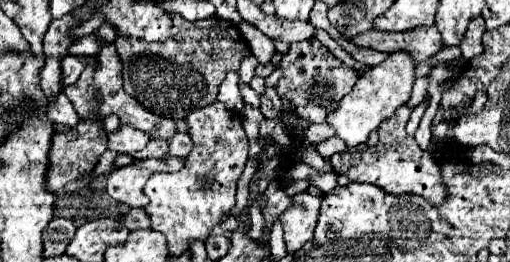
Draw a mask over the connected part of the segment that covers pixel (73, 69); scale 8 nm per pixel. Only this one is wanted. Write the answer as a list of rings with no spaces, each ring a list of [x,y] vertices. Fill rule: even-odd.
[[[69,55],[69,57],[65,57],[65,61],[61,61],[65,87],[73,85],[79,79],[79,75],[83,73],[83,69],[89,67],[89,65],[97,69],[97,59],[95,57],[83,57],[83,55]]]

